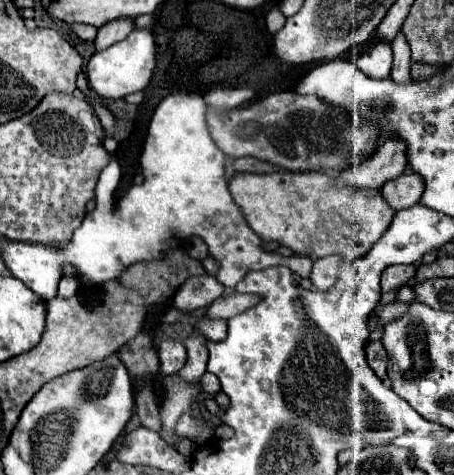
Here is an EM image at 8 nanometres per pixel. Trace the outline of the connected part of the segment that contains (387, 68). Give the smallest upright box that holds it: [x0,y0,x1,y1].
[359,41,393,77]

